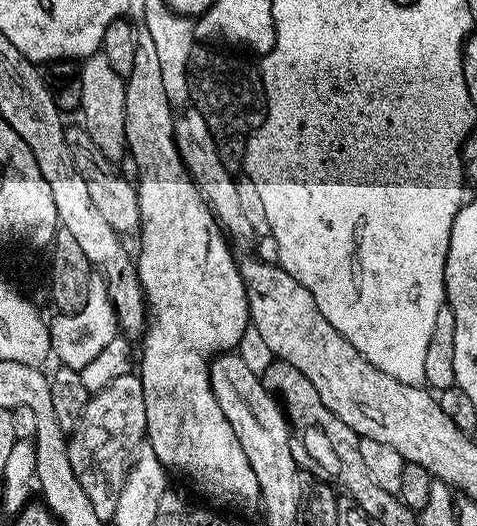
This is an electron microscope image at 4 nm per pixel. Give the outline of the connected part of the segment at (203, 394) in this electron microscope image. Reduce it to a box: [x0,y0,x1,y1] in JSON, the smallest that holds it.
[125,34,261,509]

